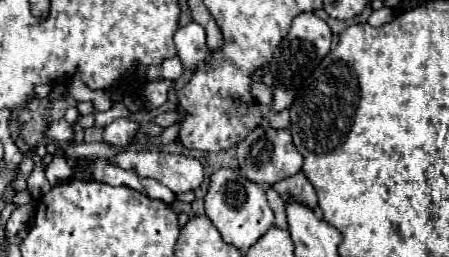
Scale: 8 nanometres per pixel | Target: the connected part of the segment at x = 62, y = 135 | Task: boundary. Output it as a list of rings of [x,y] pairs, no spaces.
[[[60,119],[58,123],[54,121],[54,123],[48,127],[48,137],[56,139],[56,141],[62,141],[62,143],[72,141],[72,139],[74,139],[74,135],[76,135],[74,125],[70,125],[66,119]]]

